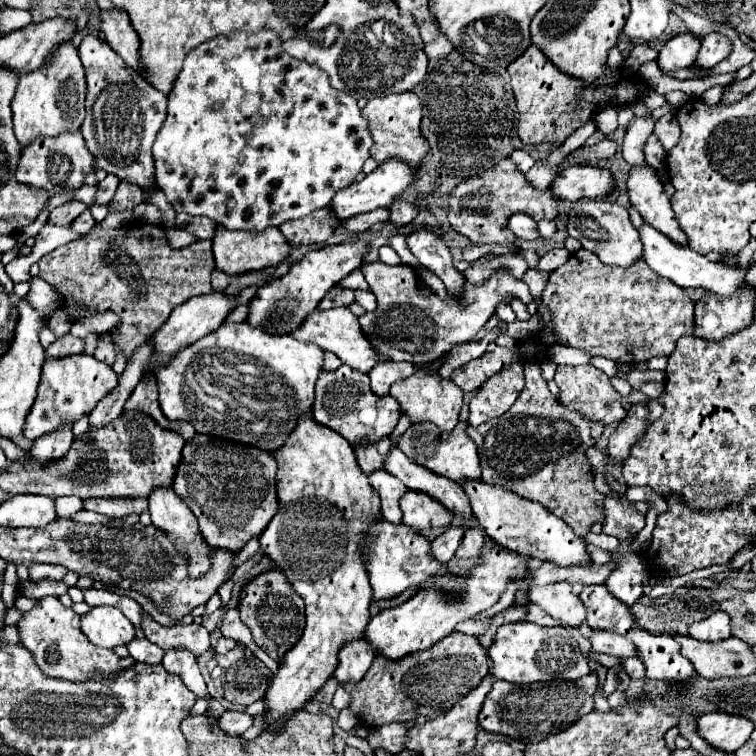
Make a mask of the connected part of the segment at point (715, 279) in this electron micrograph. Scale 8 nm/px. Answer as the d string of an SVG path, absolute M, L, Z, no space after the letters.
M647 224L639 228L639 236L643 242L643 260L649 264L649 268L655 270L657 274L661 274L663 278L669 278L671 282L675 282L681 288L703 288L707 292L713 292L719 298L729 298L745 284L747 268L727 266L723 260L709 260L707 256L697 254L685 246L679 248L673 240L665 238L665 234L657 232L655 228L651 228Z

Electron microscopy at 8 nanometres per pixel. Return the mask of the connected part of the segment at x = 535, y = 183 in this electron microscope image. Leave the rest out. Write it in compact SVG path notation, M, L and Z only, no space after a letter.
M537 162L537 164L525 174L525 178L527 178L527 182L529 182L533 188L537 188L537 190L547 190L547 188L551 186L551 182L553 182L553 176L557 176L557 168L561 168L561 166L547 168L547 166L543 166L541 162Z

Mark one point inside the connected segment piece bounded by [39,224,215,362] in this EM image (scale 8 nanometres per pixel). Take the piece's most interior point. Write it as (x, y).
(141, 279)

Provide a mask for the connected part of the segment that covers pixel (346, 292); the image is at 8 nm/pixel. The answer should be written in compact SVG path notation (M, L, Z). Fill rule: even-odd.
M339 284L333 286L323 300L319 302L319 310L329 310L329 308L337 308L337 306L351 306L355 302L355 290L349 288L341 288Z

